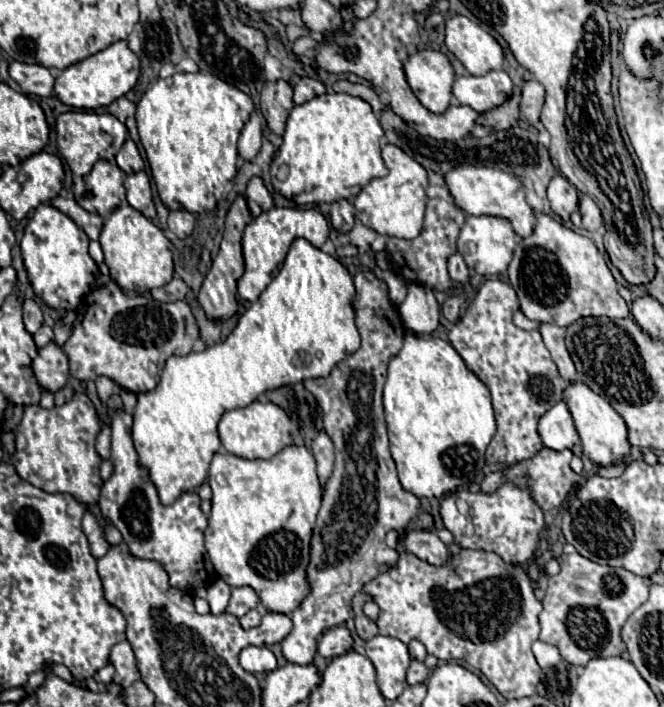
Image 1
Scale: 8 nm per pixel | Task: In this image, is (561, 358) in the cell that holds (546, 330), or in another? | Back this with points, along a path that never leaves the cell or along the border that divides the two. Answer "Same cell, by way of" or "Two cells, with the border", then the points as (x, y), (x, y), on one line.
Same cell, by way of (552, 345)

